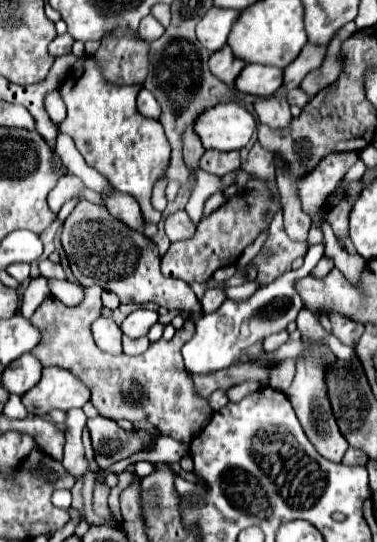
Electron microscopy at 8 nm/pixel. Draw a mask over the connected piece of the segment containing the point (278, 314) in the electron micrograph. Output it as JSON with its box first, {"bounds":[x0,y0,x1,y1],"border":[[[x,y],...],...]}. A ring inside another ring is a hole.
{"bounds":[182,244,324,376],"border":[[[312,244],[302,268],[294,272],[284,272],[280,278],[276,278],[268,286],[258,288],[246,300],[226,300],[216,312],[202,314],[196,320],[194,336],[182,346],[186,370],[192,376],[206,376],[206,374],[230,368],[232,364],[240,360],[242,354],[246,354],[260,340],[284,330],[290,322],[294,322],[298,312],[304,308],[304,300],[300,298],[294,284],[298,278],[304,278],[306,274],[312,272],[312,268],[318,264],[322,254],[324,254],[324,244]]]}

